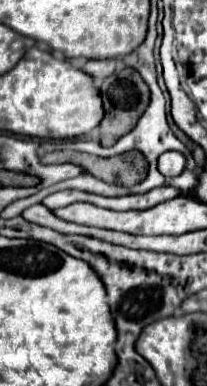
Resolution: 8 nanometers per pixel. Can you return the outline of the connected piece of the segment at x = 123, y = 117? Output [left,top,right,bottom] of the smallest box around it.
[100,67,150,147]

